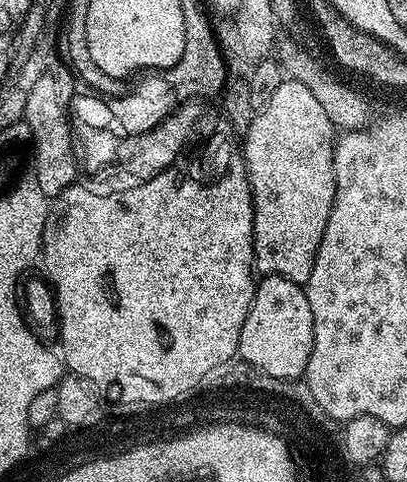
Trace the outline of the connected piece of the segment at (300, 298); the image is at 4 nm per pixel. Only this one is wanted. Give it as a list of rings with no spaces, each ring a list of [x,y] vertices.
[[[276,275],[262,276],[255,284],[251,304],[251,317],[239,338],[238,358],[269,377],[302,380],[313,353],[313,309],[309,309],[304,284]]]

